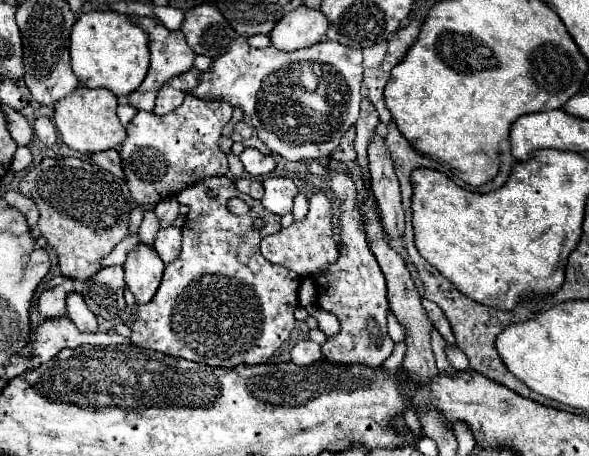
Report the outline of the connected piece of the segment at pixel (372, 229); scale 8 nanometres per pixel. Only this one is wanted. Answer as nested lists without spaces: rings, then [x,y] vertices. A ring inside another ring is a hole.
[[[365,195],[365,203],[363,203],[363,219],[365,219],[365,231],[367,231],[367,239],[371,245],[373,255],[377,257],[377,263],[385,275],[387,281],[387,299],[389,299],[389,309],[391,313],[395,313],[397,321],[405,327],[405,343],[407,343],[407,355],[403,361],[403,369],[407,369],[411,373],[411,379],[417,381],[419,385],[425,385],[431,377],[435,377],[439,371],[435,367],[435,357],[431,351],[431,339],[429,339],[429,331],[433,329],[433,323],[427,319],[427,313],[421,305],[421,297],[409,277],[409,271],[405,267],[405,261],[399,253],[395,253],[383,233],[381,227],[381,219],[377,215],[377,205],[371,199],[371,195]]]

